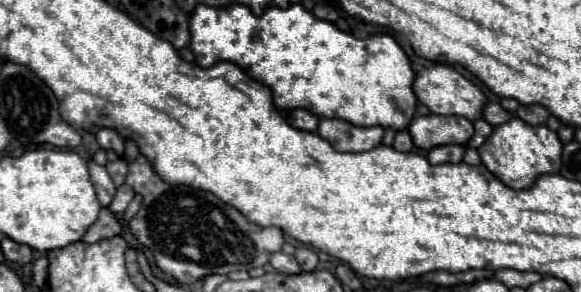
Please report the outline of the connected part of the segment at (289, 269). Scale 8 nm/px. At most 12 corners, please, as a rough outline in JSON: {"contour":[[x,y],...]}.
{"contour":[[273,253],[275,271],[301,273],[293,255]]}

